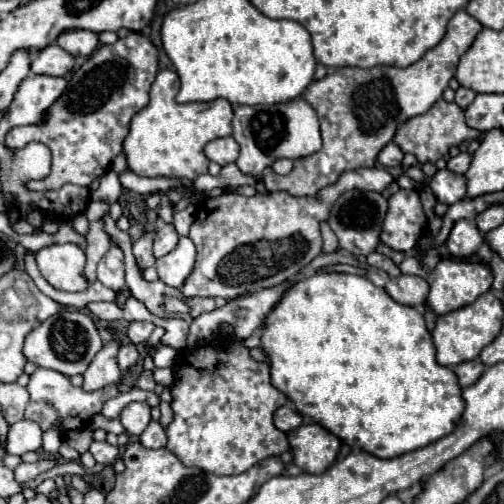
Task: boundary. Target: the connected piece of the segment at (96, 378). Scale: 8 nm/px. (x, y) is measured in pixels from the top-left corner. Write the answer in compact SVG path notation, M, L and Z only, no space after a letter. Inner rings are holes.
M109 342L103 346L103 350L93 358L93 362L89 364L89 368L83 374L83 390L85 392L93 392L93 390L101 390L109 384L115 384L121 378L121 370L117 366L117 350L119 344L117 342Z

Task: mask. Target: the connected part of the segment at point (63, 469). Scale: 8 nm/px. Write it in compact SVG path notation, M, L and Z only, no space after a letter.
M62 461L57 466L53 467L51 470L40 474L35 480L23 483L23 490L27 488L35 489L40 483L46 479L55 479L57 476L65 474L84 476L84 468L78 461Z

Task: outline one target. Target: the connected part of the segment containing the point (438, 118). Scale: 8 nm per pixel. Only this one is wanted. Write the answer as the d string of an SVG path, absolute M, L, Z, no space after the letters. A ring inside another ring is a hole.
M441 98L425 114L419 114L415 118L405 120L397 128L393 142L397 142L397 146L401 146L403 152L415 154L421 164L425 164L425 162L435 164L441 156L445 156L449 152L451 146L459 146L463 140L473 140L473 138L479 138L479 136L481 134L477 130L473 130L465 124L465 116L463 116L461 108L455 102L447 102L447 100Z

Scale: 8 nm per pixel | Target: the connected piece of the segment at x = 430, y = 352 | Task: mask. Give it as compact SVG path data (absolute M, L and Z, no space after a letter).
M325 272L325 274L313 274L311 278L305 278L297 284L293 284L285 292L281 302L267 316L267 322L265 322L265 328L263 328L263 334L261 334L261 346L263 346L263 350L265 350L265 354L269 356L269 362L271 362L271 382L273 382L273 386L277 390L281 390L295 404L299 414L313 418L313 422L327 428L331 434L341 438L351 448L365 450L365 452L369 452L377 458L395 458L395 456L401 456L403 452L423 448L423 446L435 442L437 438L443 438L443 436L451 434L455 424L461 420L461 414L463 414L463 408L465 408L463 390L459 386L459 380L457 380L455 372L447 366L437 364L435 346L433 346L431 334L425 326L423 314L413 306L397 304L383 288L375 286L365 276Z

